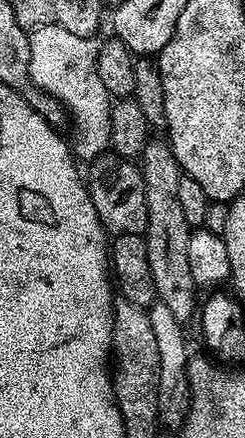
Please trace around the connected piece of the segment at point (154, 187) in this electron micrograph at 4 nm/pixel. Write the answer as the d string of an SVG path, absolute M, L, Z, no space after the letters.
M161 138L146 143L139 157L139 167L144 176L147 201L147 226L143 235L157 300L165 304L179 322L185 324L197 310L197 285L192 277L191 266L188 265L188 243L192 229L179 201L179 182L183 173L174 158L173 149Z

